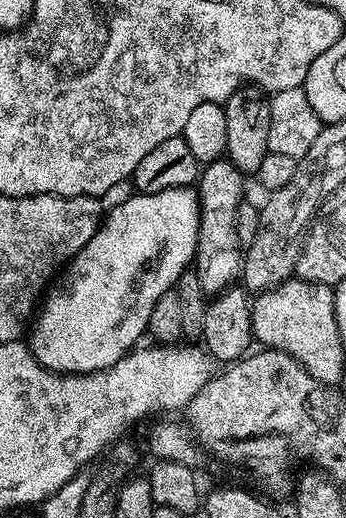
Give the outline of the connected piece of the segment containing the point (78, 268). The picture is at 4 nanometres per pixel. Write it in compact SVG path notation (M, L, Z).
M192 187L168 189L149 195L133 193L126 201L122 201L122 205L111 208L103 216L94 237L86 241L83 249L47 288L42 306L30 327L33 357L47 371L55 371L57 375L89 375L113 367L146 335L150 309L154 309L158 297L173 290L180 280L180 274L193 266L199 224L200 201Z

